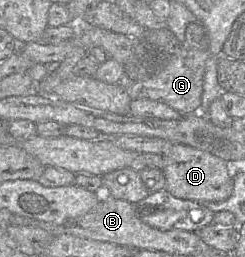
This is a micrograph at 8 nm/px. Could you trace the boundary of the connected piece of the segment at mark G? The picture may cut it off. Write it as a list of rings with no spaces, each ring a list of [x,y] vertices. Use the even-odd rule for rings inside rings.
[[[195,21],[188,24],[184,42],[180,44],[178,51],[172,56],[169,64],[158,75],[145,81],[133,81],[126,80],[124,73],[124,80],[121,84],[126,88],[132,100],[149,99],[159,101],[175,109],[182,115],[191,115],[200,111],[205,70],[209,57],[210,47],[207,29],[202,23]]]

